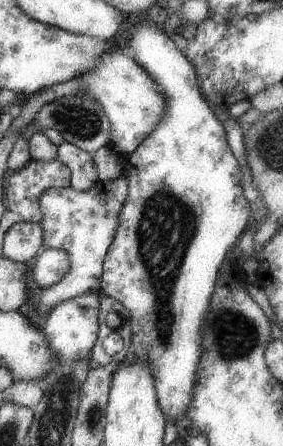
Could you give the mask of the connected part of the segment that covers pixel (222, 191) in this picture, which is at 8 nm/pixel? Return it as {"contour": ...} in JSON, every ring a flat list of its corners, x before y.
{"contour":[[151,17,149,21,141,20,141,23,134,25,130,29,131,37,129,39,129,53,131,57,159,84,161,91,165,94,167,105,166,114,159,122,159,125,150,133,138,146,133,153,124,158,125,177,128,179,128,194,123,202,118,217,118,226,109,246,109,251,104,257,103,273,99,293,105,295,112,300,118,301,130,313,129,321,131,322,131,341,132,349,137,349,143,353,144,358,149,362,156,389,157,403,163,412,163,415,169,421,184,426,186,411,189,404,193,401,193,392,195,382,198,379,198,367,202,363,203,357,203,332,204,322,207,314,211,309,212,297,215,291,216,279,219,272,225,266,227,258,231,254,231,249,238,243,239,236,249,227,249,200,244,195,242,188,241,166,237,159,233,156,233,152,227,144,227,136,223,128,223,121,219,112,212,108,205,99,198,83,198,75,194,65,187,59,182,50,177,48,175,43,170,39,164,30,157,29,153,26]]}

